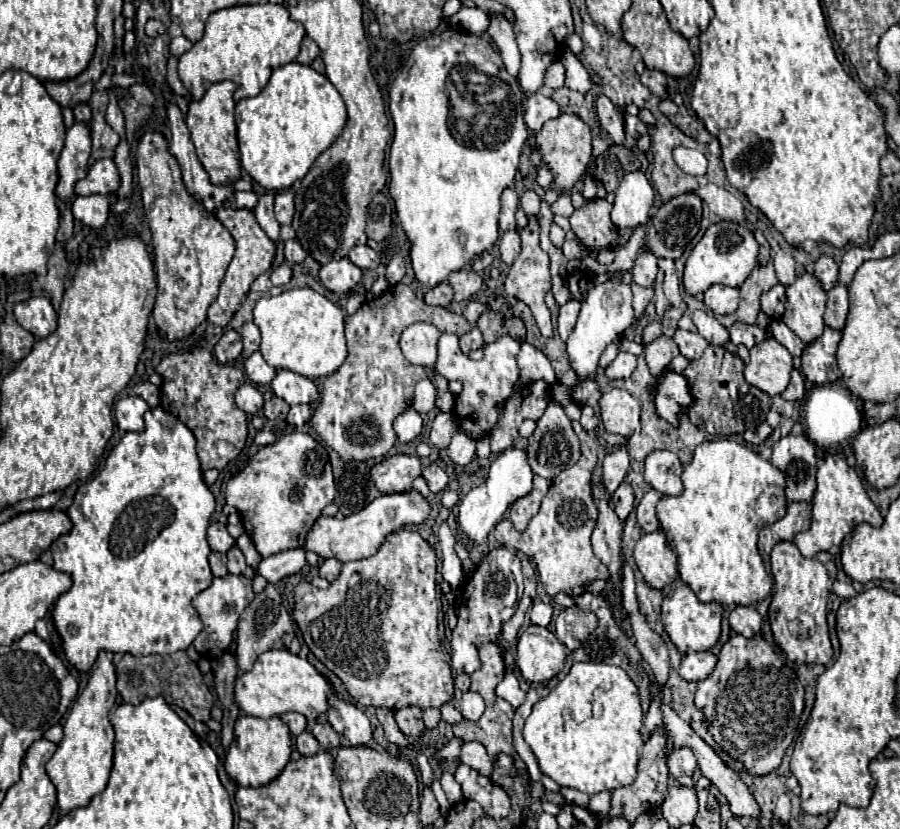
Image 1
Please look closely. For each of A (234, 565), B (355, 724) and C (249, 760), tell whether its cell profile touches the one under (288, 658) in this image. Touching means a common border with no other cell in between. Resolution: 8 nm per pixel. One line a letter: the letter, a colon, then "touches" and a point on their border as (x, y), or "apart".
A: apart
B: touches (328, 703)
C: touches (258, 716)

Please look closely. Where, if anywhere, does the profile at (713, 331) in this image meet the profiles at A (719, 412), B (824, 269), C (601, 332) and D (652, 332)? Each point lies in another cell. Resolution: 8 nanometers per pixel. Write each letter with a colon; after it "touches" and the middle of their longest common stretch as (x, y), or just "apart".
A: touches (716, 344)
B: apart
C: apart
D: apart

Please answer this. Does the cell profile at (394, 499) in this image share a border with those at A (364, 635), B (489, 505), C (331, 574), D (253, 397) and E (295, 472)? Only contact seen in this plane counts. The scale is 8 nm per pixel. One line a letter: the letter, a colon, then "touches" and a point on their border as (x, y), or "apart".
A: touches (381, 545)
B: apart
C: touches (335, 558)
D: apart
E: touches (309, 530)

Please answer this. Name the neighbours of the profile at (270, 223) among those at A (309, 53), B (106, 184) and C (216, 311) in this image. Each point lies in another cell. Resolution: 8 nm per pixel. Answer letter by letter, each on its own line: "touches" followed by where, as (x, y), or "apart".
A: apart
B: apart
C: touches (262, 228)

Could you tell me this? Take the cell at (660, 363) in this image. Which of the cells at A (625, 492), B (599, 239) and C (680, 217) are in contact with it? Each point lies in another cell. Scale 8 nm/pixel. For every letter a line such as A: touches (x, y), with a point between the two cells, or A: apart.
A: apart
B: apart
C: apart

